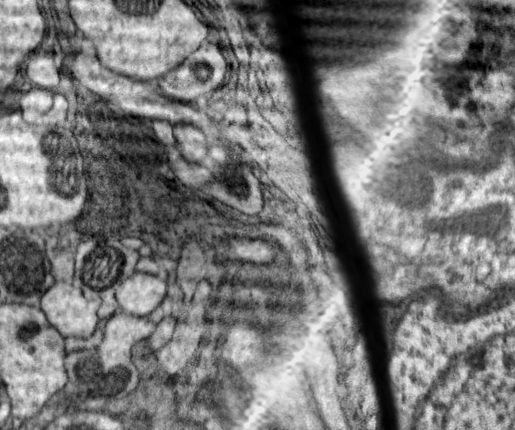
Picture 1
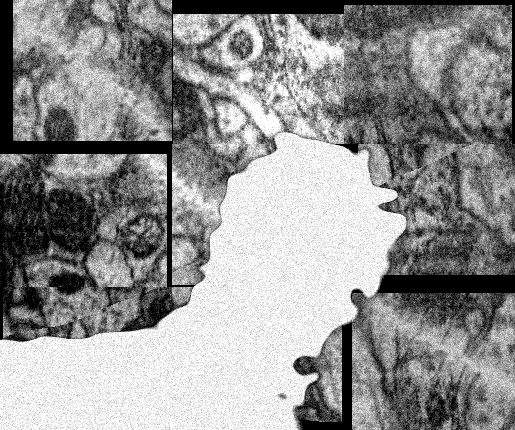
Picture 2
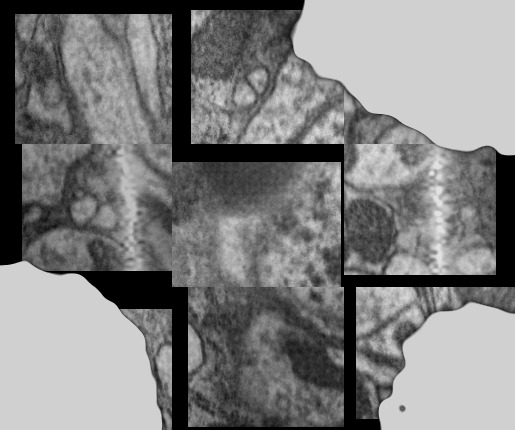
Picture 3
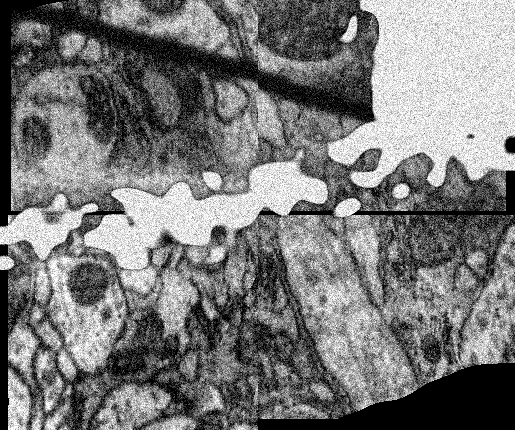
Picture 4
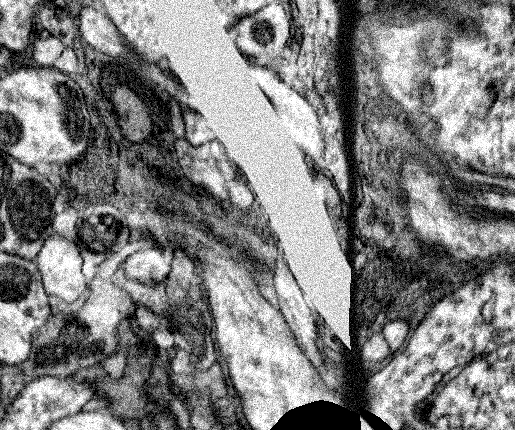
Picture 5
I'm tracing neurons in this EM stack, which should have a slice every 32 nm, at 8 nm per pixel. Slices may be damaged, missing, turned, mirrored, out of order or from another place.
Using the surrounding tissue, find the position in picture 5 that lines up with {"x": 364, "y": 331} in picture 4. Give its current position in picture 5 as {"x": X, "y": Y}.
{"x": 305, "y": 396}

